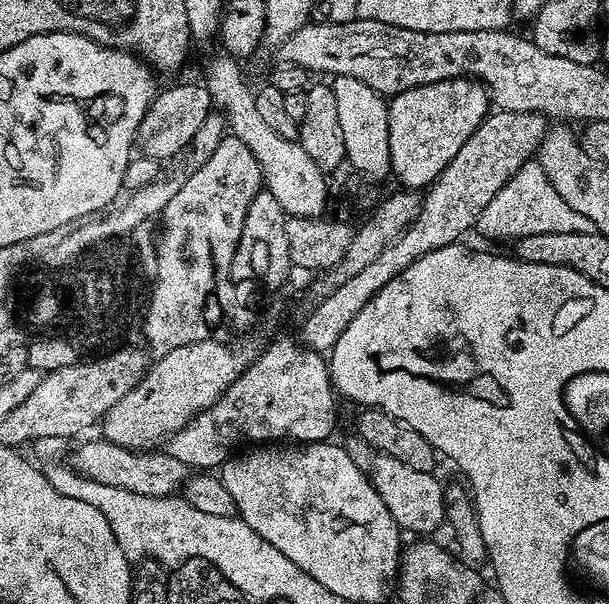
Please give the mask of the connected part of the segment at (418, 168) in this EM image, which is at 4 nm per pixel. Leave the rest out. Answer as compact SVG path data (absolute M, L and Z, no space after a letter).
M477 79L434 82L391 97L388 104L391 175L396 175L405 189L427 189L489 112L488 89Z

